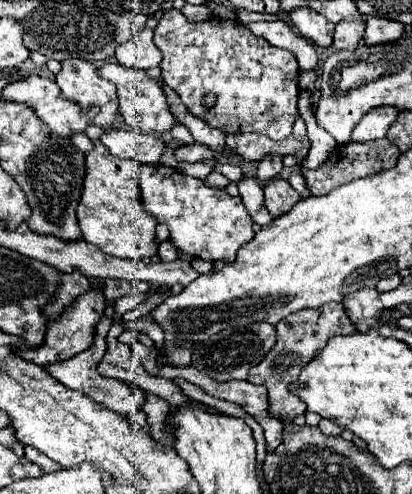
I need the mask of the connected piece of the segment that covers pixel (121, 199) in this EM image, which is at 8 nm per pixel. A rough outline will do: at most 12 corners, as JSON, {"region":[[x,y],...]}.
{"region":[[100,140],[78,204],[84,240],[140,260],[158,252],[136,160]]}

